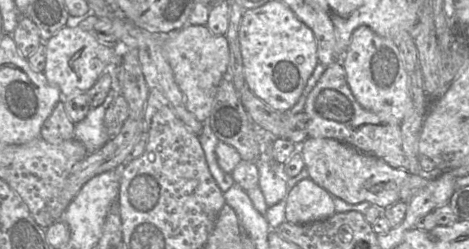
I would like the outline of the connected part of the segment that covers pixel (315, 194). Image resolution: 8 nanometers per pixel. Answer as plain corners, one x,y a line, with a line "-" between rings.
309,178
299,181
286,196
285,219
289,223
316,222
335,213
332,196

